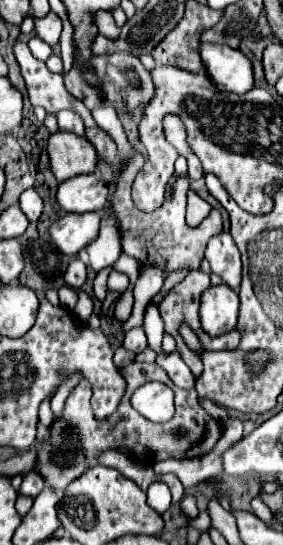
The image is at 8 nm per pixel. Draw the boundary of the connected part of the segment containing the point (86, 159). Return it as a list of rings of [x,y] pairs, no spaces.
[[[62,130],[48,138],[48,156],[50,170],[58,182],[64,182],[78,174],[90,174],[98,164],[96,150],[92,144],[88,144],[86,138]]]

